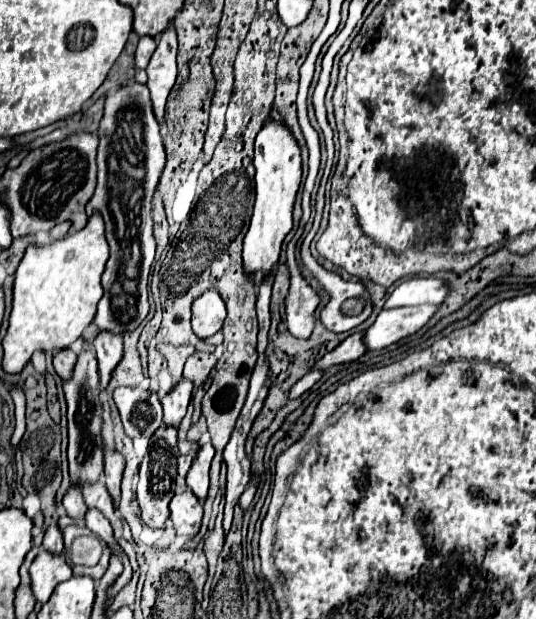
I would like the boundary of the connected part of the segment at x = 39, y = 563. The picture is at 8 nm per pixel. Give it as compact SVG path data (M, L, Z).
M47 551L39 553L29 569L31 589L39 603L47 603L51 591L61 583L73 577L71 567L65 563L63 555L51 555Z

